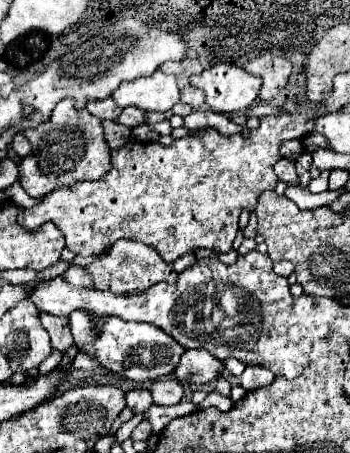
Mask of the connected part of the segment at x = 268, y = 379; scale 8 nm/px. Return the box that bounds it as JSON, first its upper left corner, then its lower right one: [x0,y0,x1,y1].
[241,366,275,390]

